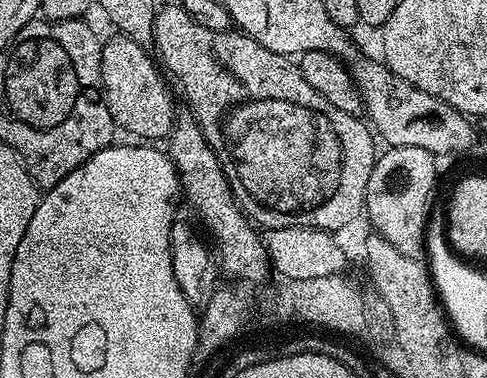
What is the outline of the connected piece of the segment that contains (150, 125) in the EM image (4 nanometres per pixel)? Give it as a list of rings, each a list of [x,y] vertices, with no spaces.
[[[123,36],[115,37],[101,45],[100,71],[106,108],[110,108],[110,116],[117,131],[124,133],[125,130],[126,133],[133,134],[136,137],[133,139],[136,140],[167,139],[178,121],[178,109],[172,103],[172,94],[164,83],[165,75],[161,67],[154,61],[151,53],[148,55],[144,51],[147,49],[141,43]]]

